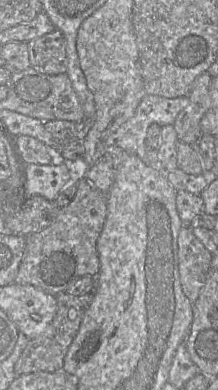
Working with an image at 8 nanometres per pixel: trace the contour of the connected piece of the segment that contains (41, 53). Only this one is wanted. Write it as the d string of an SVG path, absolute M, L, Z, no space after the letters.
M58 29L29 41L28 53L31 67L40 73L58 75L67 71L66 41Z

